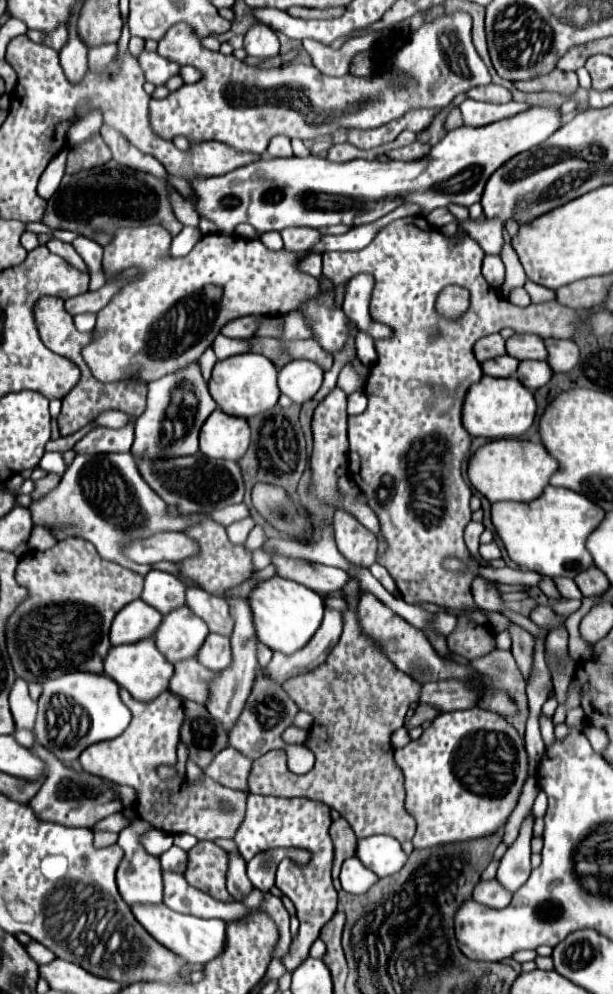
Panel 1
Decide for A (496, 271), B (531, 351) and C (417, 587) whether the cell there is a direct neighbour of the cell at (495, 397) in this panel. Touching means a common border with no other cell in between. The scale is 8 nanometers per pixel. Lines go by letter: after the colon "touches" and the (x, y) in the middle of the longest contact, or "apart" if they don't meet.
A: apart
B: apart
C: touches (462, 406)

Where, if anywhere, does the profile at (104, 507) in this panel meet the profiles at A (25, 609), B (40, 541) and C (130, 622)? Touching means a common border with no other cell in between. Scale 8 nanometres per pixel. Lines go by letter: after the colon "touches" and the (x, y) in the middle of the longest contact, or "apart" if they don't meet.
A: touches (101, 557)
B: touches (49, 530)
C: apart

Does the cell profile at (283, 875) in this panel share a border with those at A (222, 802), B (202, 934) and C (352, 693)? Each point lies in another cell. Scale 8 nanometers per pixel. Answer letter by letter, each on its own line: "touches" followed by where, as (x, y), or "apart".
A: touches (244, 816)
B: apart
C: touches (285, 797)

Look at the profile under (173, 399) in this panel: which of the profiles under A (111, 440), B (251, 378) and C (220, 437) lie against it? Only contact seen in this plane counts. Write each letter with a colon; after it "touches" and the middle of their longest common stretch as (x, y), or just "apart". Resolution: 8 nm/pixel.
A: touches (133, 435)
B: touches (211, 395)
C: touches (202, 426)

